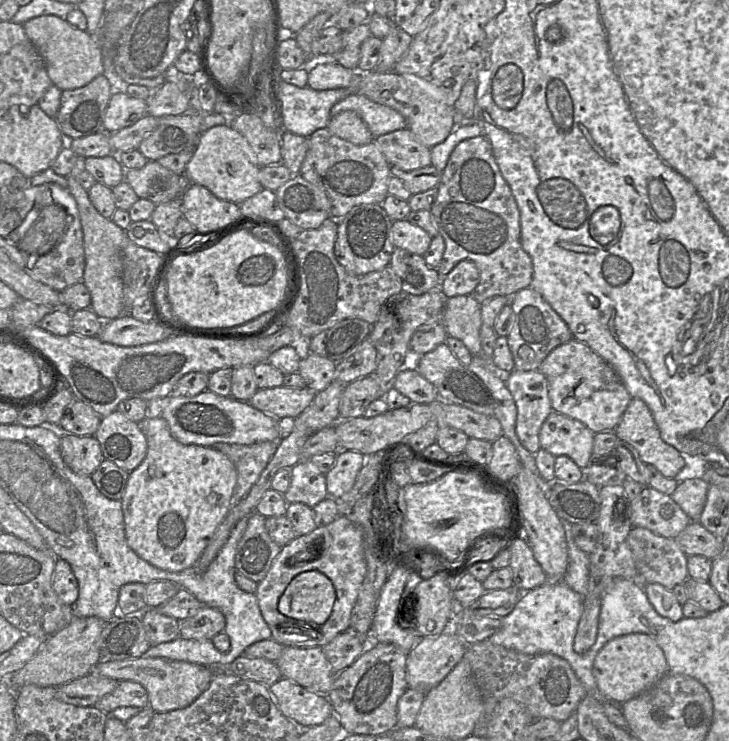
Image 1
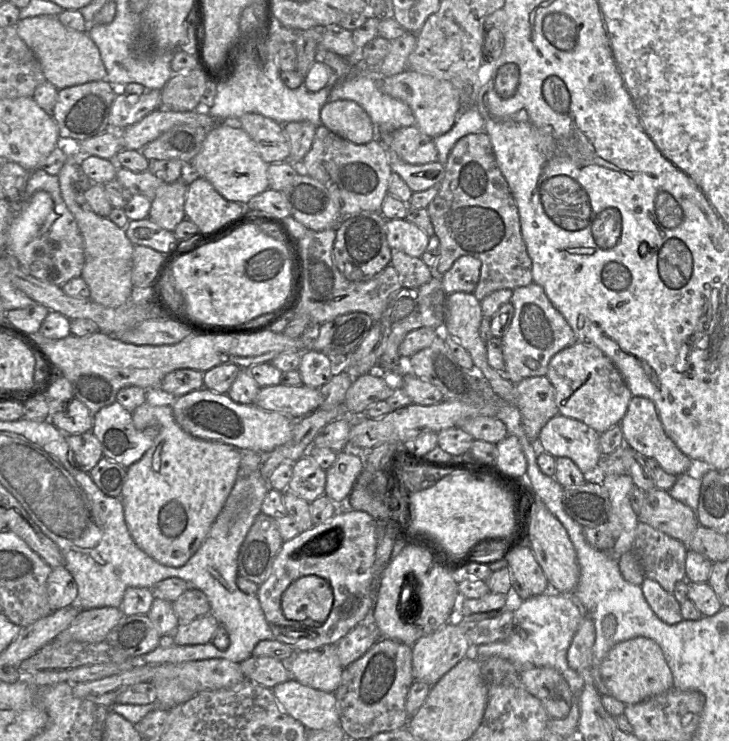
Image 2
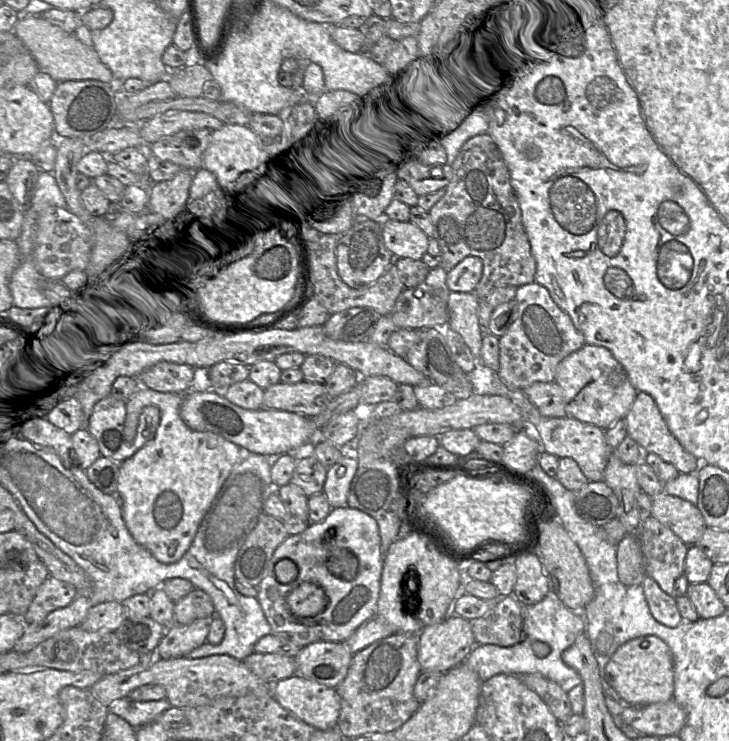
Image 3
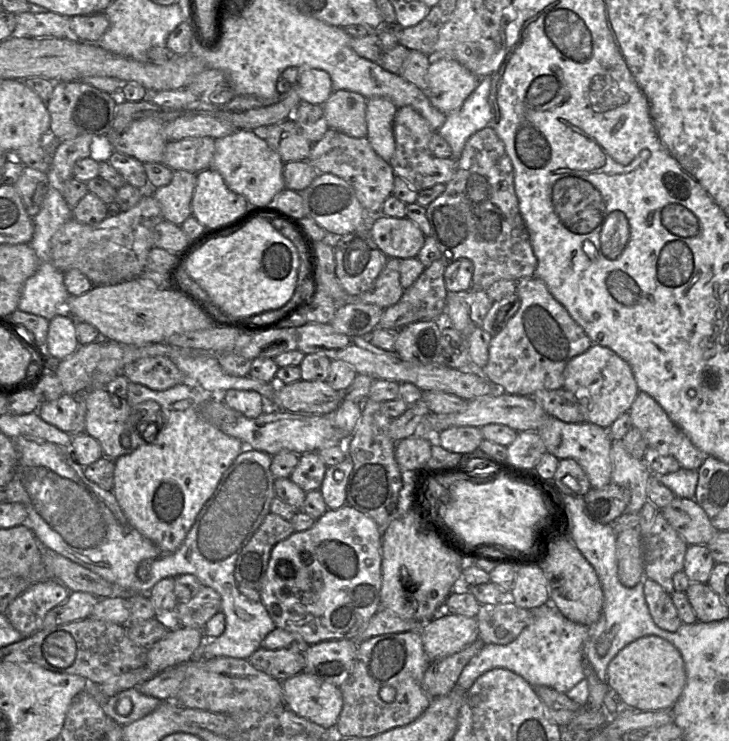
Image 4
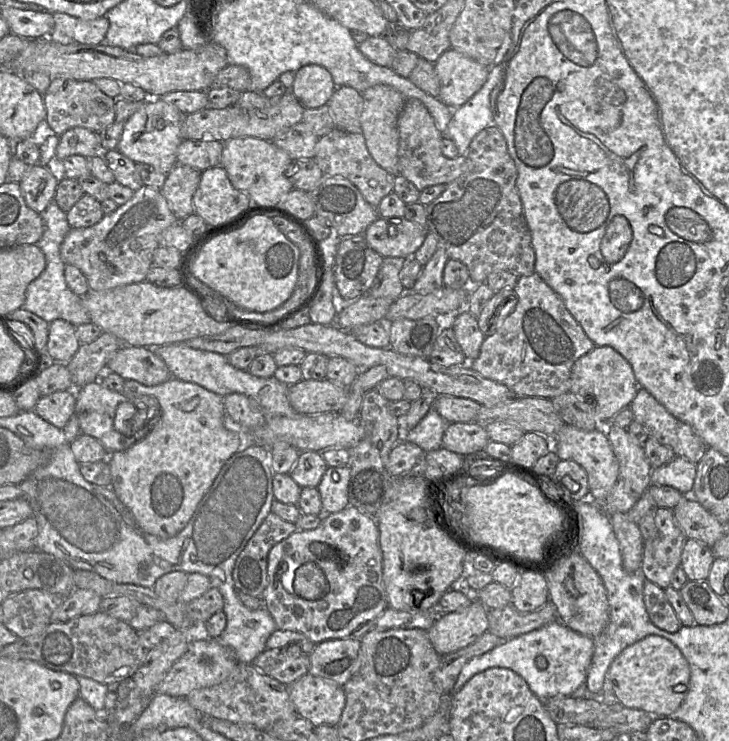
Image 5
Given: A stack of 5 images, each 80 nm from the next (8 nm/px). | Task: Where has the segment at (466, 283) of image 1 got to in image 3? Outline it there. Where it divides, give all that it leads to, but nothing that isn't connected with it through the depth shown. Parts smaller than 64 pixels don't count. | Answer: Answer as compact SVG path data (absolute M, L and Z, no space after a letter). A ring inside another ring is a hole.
M476 256L463 258L446 273L446 285L450 291L471 293L482 275L482 260Z

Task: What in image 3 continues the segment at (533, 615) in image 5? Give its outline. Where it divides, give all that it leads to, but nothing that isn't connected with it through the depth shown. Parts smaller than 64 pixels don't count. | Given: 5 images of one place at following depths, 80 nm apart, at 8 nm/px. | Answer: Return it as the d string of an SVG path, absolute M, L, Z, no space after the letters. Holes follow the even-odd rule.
M514 596L498 598L495 606L484 616L469 620L476 643L501 647L510 647L519 643L523 633L523 611L524 607Z

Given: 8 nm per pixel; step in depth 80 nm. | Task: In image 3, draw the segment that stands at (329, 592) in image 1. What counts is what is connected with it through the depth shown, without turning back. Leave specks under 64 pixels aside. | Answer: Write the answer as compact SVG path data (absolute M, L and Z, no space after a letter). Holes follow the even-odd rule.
M303 582L287 598L290 611L297 617L313 617L325 610L328 598L321 586Z

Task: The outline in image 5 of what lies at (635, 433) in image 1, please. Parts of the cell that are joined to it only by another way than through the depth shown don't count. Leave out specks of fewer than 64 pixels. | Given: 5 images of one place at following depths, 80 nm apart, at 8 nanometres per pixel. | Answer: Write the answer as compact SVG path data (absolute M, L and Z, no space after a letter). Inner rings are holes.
M638 389L629 407L634 421L644 426L649 437L695 464L702 459L708 448L705 443L690 425L674 417L646 389Z

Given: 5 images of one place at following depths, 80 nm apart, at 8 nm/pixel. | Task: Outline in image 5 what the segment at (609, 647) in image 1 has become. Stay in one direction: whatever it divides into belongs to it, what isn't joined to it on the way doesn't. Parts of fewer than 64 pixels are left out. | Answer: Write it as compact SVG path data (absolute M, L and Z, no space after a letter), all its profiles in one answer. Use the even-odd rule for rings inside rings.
M648 635L618 654L608 669L607 679L624 707L643 710L654 717L670 716L687 696L690 667L680 649L671 641Z

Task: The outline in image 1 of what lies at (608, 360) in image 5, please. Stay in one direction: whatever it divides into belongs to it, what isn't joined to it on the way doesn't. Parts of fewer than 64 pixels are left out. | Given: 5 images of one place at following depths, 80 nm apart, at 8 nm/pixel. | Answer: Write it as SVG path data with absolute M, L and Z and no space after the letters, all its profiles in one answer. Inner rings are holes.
M574 338L554 348L539 371L547 379L553 411L582 422L594 433L613 431L632 398L614 369L589 346Z

